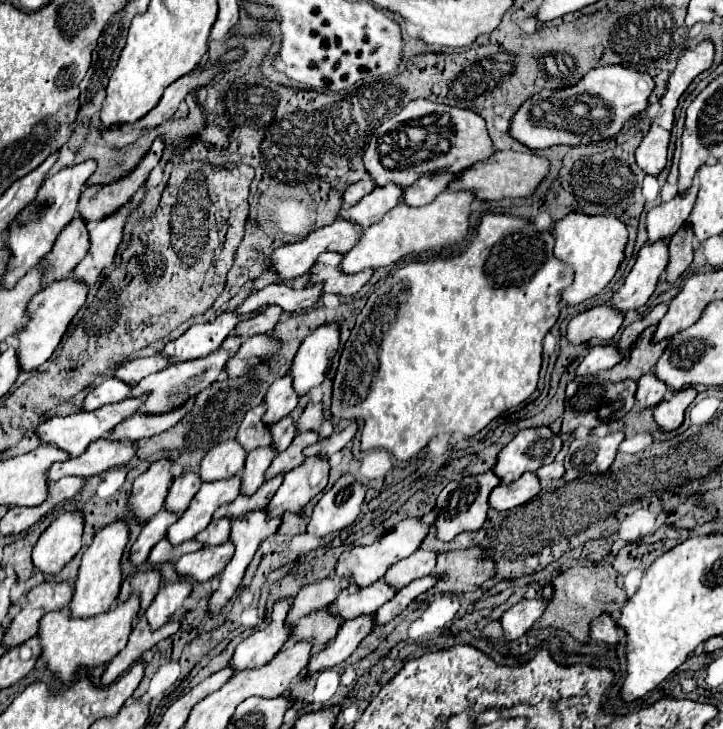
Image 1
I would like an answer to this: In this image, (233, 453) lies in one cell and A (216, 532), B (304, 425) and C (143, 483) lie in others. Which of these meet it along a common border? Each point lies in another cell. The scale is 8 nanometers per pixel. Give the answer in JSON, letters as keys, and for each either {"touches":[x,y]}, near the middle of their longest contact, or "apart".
{"A":"apart","B":"apart","C":"apart"}

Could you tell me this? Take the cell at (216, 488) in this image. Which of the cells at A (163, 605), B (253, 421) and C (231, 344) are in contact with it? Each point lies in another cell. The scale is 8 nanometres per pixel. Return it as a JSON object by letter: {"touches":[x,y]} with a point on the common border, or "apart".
{"A":"apart","B":"apart","C":"apart"}

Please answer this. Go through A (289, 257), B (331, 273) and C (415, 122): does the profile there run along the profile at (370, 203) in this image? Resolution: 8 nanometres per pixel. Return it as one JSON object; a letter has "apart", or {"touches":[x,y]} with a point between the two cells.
{"A":{"touches":[352,221]},"B":"apart","C":{"touches":[389,182]}}

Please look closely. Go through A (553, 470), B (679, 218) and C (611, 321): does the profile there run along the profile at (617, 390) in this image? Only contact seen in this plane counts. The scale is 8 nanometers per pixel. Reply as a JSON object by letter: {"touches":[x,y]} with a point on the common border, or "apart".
{"A":"apart","B":"apart","C":"apart"}

